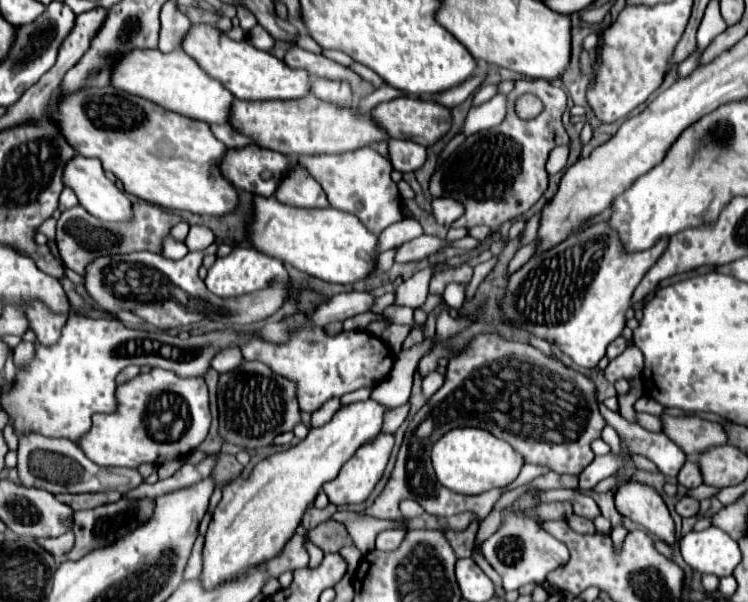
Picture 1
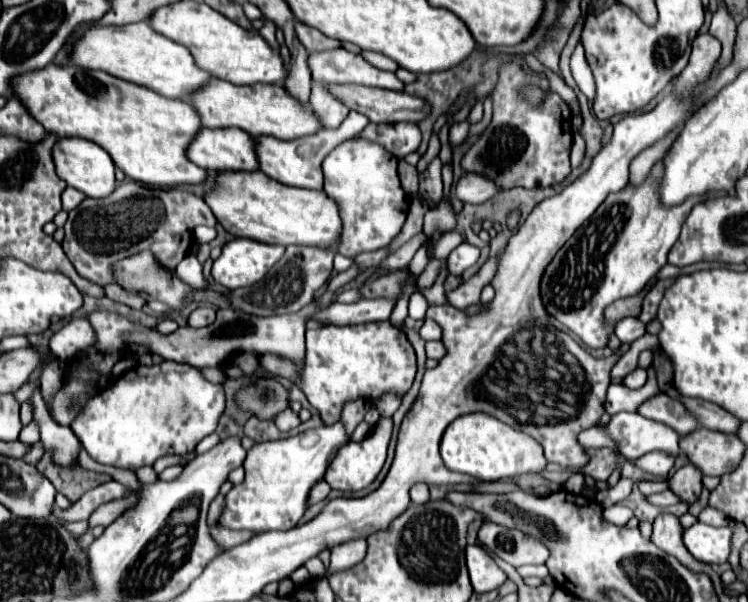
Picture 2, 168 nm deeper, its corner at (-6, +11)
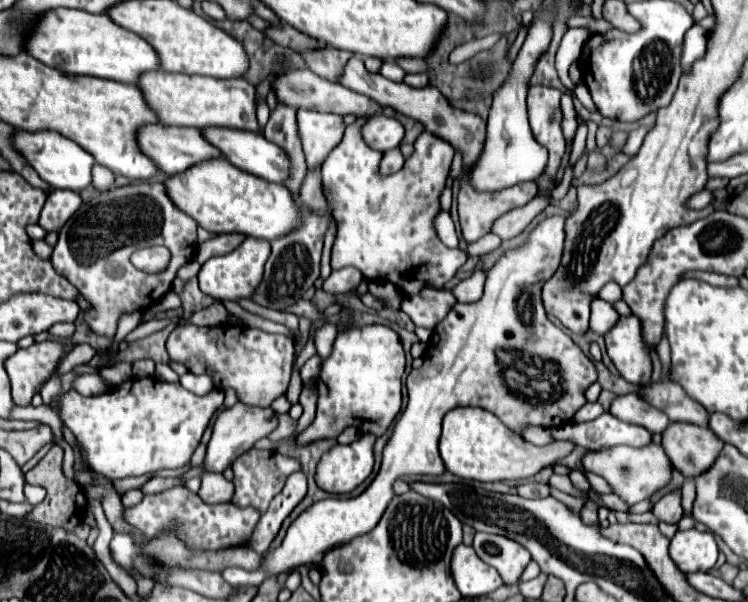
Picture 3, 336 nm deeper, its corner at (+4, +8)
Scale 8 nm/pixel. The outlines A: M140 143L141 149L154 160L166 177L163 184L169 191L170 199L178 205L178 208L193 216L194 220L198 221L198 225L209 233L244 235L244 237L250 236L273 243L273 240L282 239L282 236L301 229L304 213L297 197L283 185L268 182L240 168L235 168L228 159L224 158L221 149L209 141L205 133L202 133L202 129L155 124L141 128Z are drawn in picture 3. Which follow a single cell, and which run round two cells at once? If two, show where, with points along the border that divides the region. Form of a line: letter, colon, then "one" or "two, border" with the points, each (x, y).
A: two, border (223, 158), (201, 162), (180, 174), (166, 177)

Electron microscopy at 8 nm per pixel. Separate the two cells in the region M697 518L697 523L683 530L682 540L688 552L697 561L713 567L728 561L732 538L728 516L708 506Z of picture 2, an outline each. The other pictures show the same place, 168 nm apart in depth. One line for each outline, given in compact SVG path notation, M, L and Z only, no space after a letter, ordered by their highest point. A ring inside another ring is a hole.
M710 506L706 507L697 516L698 522L710 524L712 526L727 526L729 525L728 516L724 515L721 511L717 511Z
M697 522L683 530L682 540L688 552L701 563L717 567L728 561L732 531L728 526Z

